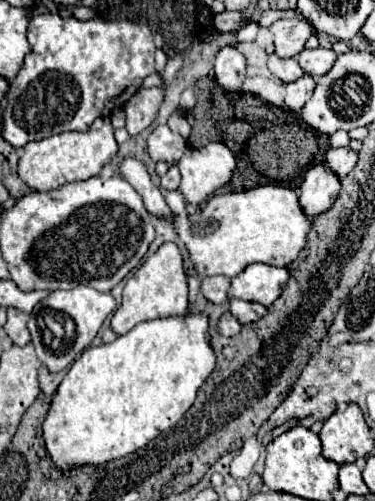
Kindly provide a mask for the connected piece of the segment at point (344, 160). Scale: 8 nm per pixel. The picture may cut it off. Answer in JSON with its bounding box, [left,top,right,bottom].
[327,147,357,179]

